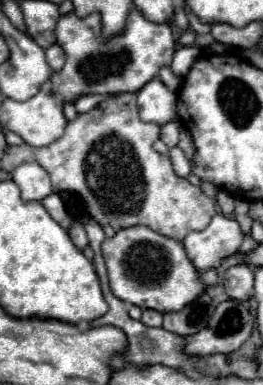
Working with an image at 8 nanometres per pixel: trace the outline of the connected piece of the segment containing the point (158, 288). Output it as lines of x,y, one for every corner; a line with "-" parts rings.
144,225
128,227
116,231
114,237
104,239
102,255
106,261
110,289
122,301
138,305
142,309
156,309
160,313
170,313
182,309
196,297
196,293
204,293
204,285
188,259
180,241
164,237

